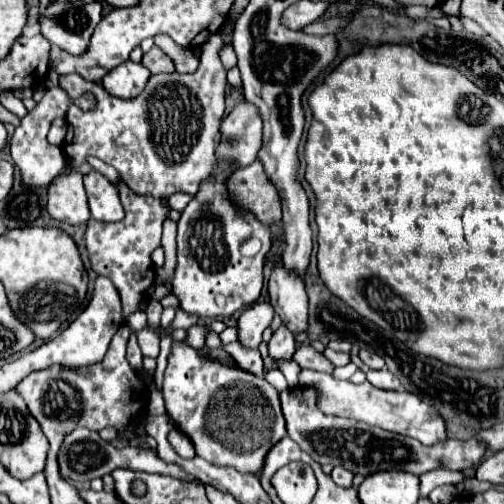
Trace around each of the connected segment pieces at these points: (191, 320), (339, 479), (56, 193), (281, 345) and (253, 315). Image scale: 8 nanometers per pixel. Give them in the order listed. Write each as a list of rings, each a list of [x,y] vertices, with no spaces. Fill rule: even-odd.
[[[181,308],[176,311],[175,318],[172,324],[165,329],[165,332],[172,331],[173,329],[188,329],[189,327],[198,323],[199,317],[197,315],[189,315],[184,312]]]
[[[335,467],[333,471],[331,471],[331,477],[333,477],[333,481],[337,483],[337,485],[341,485],[341,487],[351,487],[351,483],[353,483],[353,473],[349,471],[349,469],[343,469],[343,467]]]
[[[81,173],[59,175],[49,185],[47,193],[47,213],[61,223],[69,225],[83,225],[87,223],[89,207],[87,195],[83,189]]]
[[[279,327],[271,341],[267,343],[267,351],[269,351],[269,357],[273,361],[291,361],[293,359],[293,353],[295,353],[295,339],[293,339],[293,333],[287,329],[287,327]]]
[[[257,301],[255,305],[251,305],[251,309],[245,309],[237,323],[239,341],[247,347],[259,347],[261,333],[271,325],[273,315],[275,311],[265,301]]]

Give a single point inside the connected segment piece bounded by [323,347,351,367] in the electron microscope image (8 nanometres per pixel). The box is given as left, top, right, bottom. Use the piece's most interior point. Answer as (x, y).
(337, 358)

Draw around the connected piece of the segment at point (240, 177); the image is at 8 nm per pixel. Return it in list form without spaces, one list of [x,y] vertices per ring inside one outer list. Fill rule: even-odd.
[[[255,159],[247,169],[241,169],[231,175],[229,187],[237,197],[235,201],[247,205],[258,221],[273,225],[279,223],[281,209],[279,209],[279,193],[275,193],[275,187],[267,181],[267,175],[263,173],[263,167],[259,165],[259,159]]]

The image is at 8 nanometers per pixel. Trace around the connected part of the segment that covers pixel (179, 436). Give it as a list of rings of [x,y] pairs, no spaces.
[[[171,429],[169,431],[169,443],[177,451],[179,457],[184,459],[193,459],[195,457],[195,451],[193,451],[193,445],[191,445],[189,437],[183,435],[179,429]]]

